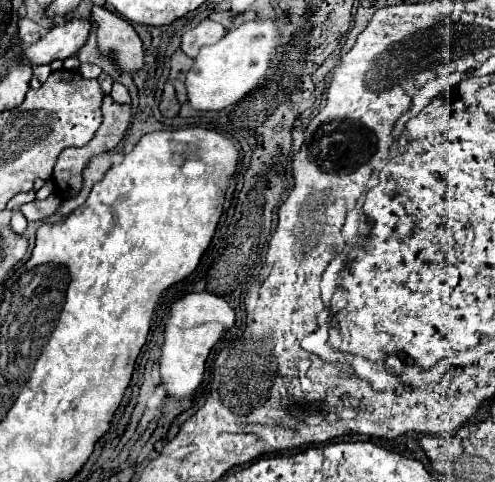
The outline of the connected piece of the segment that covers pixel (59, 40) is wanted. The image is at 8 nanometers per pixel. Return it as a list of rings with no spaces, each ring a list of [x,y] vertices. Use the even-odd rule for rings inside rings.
[[[72,19],[72,21],[60,23],[52,27],[44,37],[40,37],[36,43],[26,45],[22,51],[22,57],[30,65],[44,65],[56,59],[64,61],[80,51],[80,47],[88,39],[90,29],[92,25],[86,19]]]

